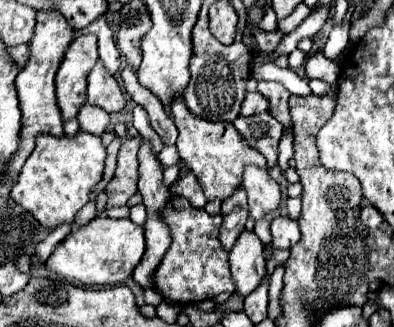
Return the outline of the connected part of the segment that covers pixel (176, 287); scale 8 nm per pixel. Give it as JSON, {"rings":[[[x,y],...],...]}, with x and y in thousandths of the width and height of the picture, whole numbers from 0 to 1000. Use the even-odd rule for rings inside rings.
{"rings":[[[437,599],[426,612],[411,661],[437,703],[437,752],[391,838],[391,881],[411,899],[411,911],[437,930],[467,936],[548,911],[563,893],[594,899],[599,875],[589,869],[589,838],[579,820],[579,771],[553,734],[563,661],[492,636],[472,606],[457,599]]]}

